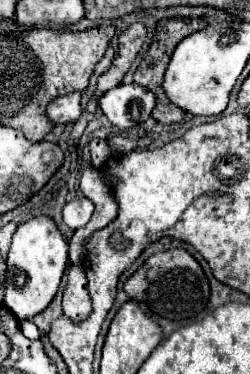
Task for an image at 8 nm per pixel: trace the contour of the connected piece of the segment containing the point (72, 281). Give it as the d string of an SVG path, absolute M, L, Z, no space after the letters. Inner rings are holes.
M72 266L68 272L68 284L64 290L64 316L72 322L82 322L92 312L92 300L88 294L84 268Z

